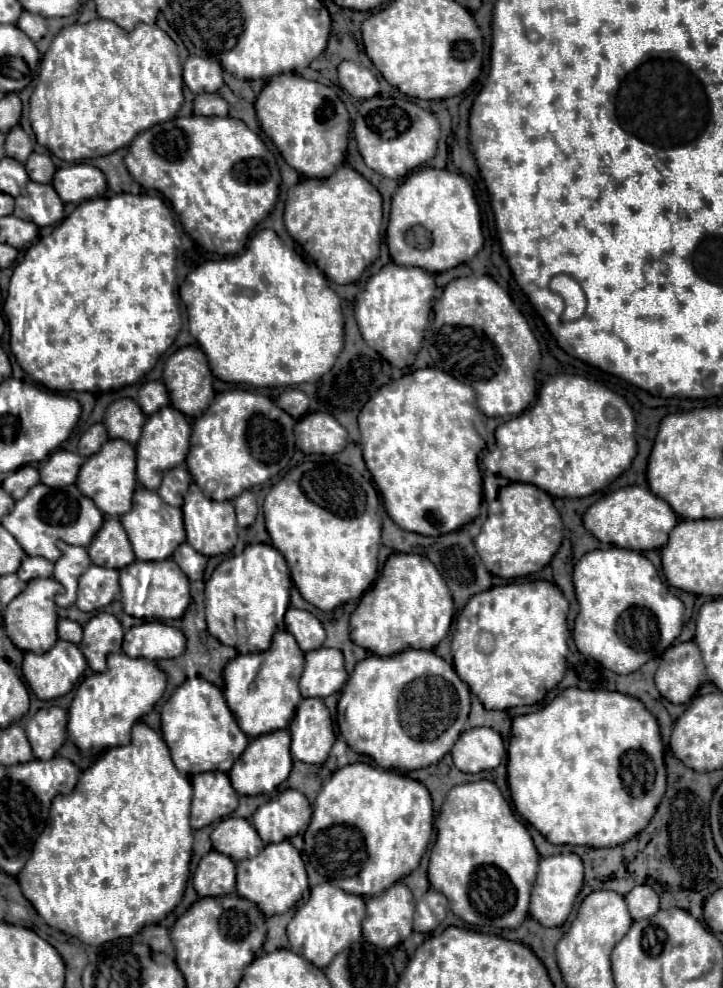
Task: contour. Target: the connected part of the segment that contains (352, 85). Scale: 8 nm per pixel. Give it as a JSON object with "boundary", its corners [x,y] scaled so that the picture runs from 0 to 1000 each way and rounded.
{"boundary":[[[491,62],[469,64],[469,86],[497,102],[513,100],[524,94],[521,78],[508,68]]]}

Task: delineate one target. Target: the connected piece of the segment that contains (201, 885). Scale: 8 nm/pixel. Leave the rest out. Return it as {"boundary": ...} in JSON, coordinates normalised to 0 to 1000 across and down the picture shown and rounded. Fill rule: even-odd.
{"boundary":[[[303,861],[286,863],[275,871],[267,898],[275,908],[306,908],[325,904],[325,873]]]}

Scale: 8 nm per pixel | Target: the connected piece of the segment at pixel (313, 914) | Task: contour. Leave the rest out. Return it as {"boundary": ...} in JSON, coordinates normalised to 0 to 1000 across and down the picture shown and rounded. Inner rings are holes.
{"boundary":[[[444,894],[430,900],[430,908],[422,916],[416,916],[397,936],[397,948],[402,961],[430,973],[436,979],[450,981],[458,971],[483,959],[488,952],[499,948],[499,932],[505,930],[505,912],[497,906],[485,906],[461,898],[458,894]]]}

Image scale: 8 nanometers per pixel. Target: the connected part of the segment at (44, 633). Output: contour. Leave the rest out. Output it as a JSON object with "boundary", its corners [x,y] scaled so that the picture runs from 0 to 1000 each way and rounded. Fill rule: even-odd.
{"boundary":[[[71,584],[46,586],[37,590],[35,598],[29,598],[29,602],[24,602],[24,606],[18,606],[18,610],[12,610],[4,616],[7,641],[18,649],[18,653],[26,655],[29,659],[46,659],[46,661],[57,663],[76,653],[76,649],[79,649],[79,612],[73,606],[76,606],[82,594],[84,592]]]}

